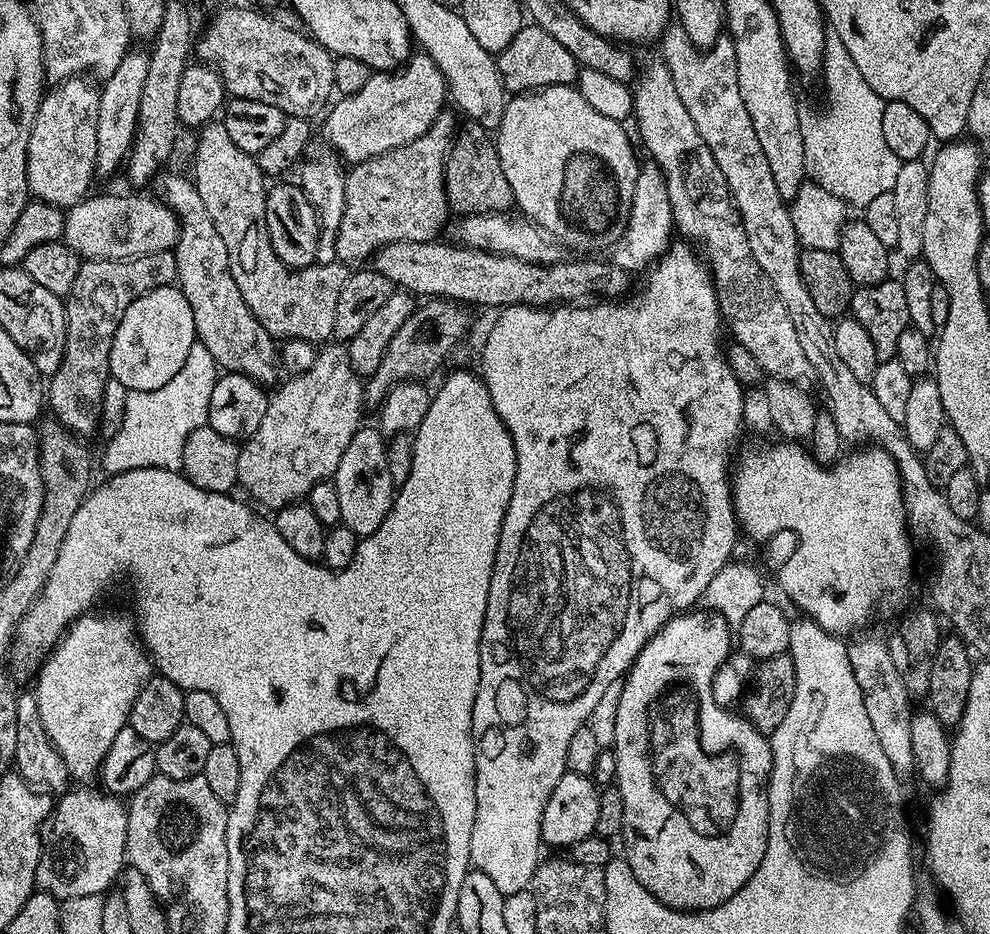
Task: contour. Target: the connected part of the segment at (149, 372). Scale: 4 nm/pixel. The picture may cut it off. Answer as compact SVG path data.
M179 287L153 288L142 298L135 300L122 314L122 322L118 322L114 346L110 346L111 379L117 380L128 392L158 390L158 386L166 386L166 382L170 382L170 378L174 378L174 374L178 374L178 370L186 366L186 354L190 354L190 346L197 343L194 313Z

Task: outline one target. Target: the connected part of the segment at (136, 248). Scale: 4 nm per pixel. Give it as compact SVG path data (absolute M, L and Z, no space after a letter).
M94 196L80 200L64 214L63 241L84 260L132 260L136 256L170 252L176 247L181 231L180 222L173 209L148 196Z

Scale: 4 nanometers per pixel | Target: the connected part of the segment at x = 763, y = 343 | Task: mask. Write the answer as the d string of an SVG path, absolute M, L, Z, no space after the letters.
M656 58L645 68L643 65L634 84L632 110L640 136L652 155L649 157L664 172L675 231L679 235L681 232L684 235L681 237L702 253L716 286L720 313L727 327L728 324L732 327L735 343L748 350L769 377L811 389L811 384L817 383L816 371L810 366L810 358L802 354L802 342L798 342L798 330L794 330L790 310L786 310L778 290L774 290L774 282L770 282L762 266L754 260L750 238L746 238L740 211L732 201L726 174L722 174L718 162L714 162L710 146L702 142L694 118L690 118L686 106L682 106L682 98L678 98L678 90L674 90L674 78L670 78L663 59Z

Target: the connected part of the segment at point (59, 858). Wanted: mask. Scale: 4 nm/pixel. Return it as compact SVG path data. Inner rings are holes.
M76 786L53 803L51 812L40 827L40 857L36 870L36 888L48 892L57 900L98 896L107 893L112 884L121 879L126 867L126 834L128 833L128 809L121 797L95 792L92 786Z

